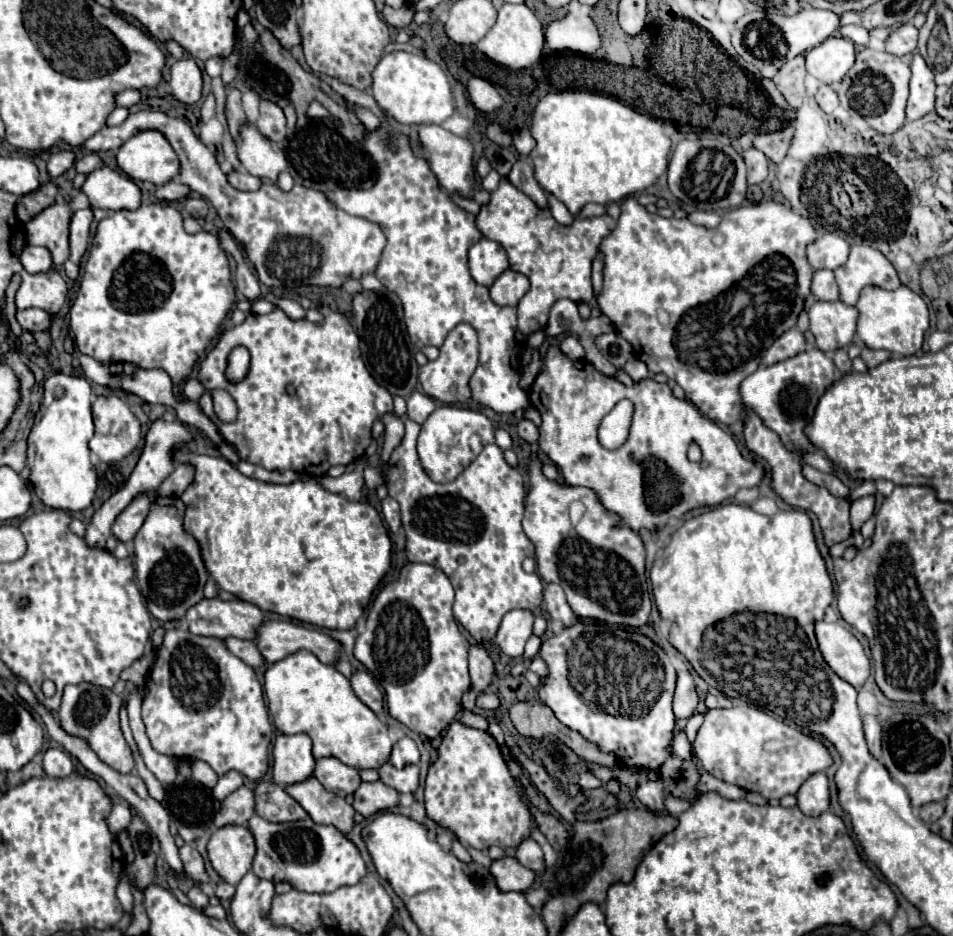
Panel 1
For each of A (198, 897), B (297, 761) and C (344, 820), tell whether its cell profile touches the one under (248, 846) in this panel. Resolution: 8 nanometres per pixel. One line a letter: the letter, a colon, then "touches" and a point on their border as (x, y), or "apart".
A: apart
B: apart
C: apart

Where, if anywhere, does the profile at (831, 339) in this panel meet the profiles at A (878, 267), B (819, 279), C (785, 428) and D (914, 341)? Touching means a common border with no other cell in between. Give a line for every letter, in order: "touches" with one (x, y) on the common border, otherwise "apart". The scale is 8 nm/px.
A: touches (845, 302)
B: touches (826, 300)
C: touches (821, 350)
D: touches (856, 321)

